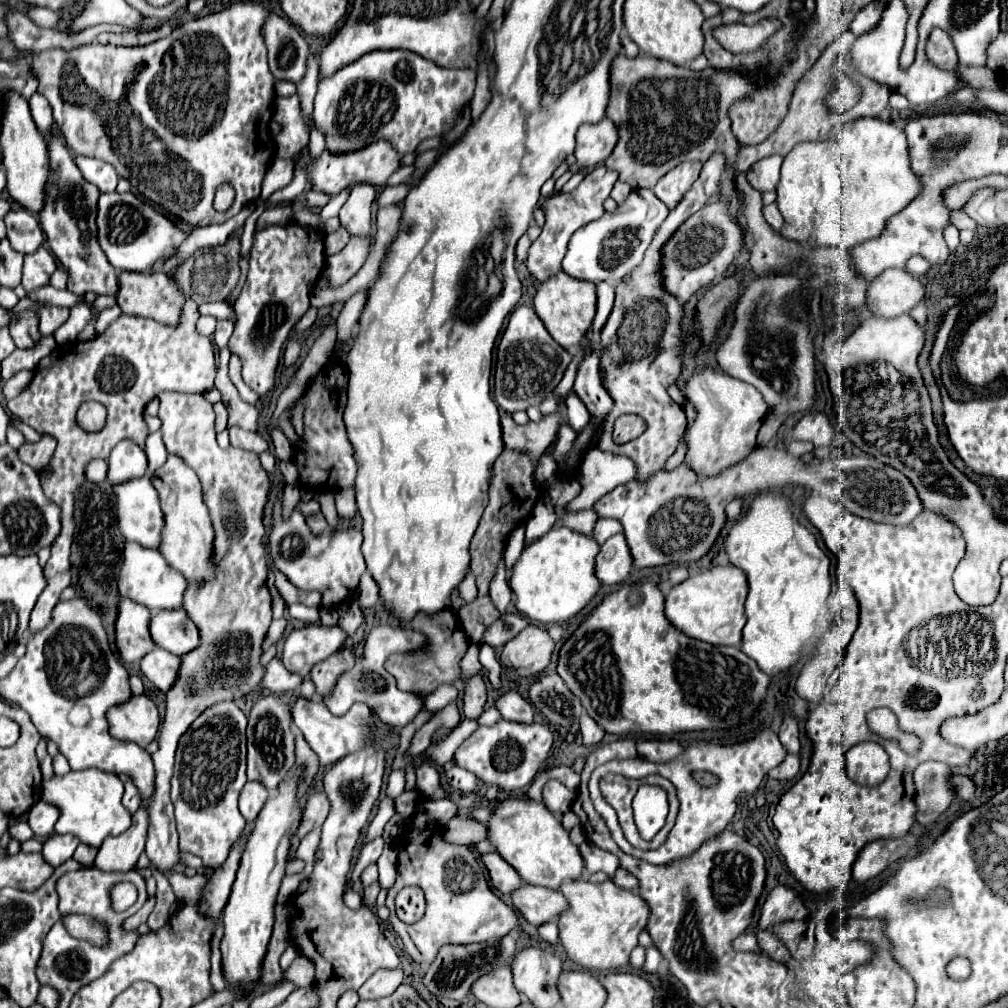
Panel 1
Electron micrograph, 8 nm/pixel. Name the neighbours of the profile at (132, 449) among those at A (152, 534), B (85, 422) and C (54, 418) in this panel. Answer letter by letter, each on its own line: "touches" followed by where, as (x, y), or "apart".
A: touches (129, 479)
B: apart
C: touches (123, 439)

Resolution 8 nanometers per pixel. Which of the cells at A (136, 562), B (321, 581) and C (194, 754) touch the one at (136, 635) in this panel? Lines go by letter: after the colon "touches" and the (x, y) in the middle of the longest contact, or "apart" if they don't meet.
A: touches (138, 603)
B: apart
C: apart

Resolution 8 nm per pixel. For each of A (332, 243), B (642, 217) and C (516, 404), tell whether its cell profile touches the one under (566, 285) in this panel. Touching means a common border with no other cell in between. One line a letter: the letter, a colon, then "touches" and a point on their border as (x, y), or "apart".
A: apart
B: touches (577, 278)
C: touches (546, 328)

